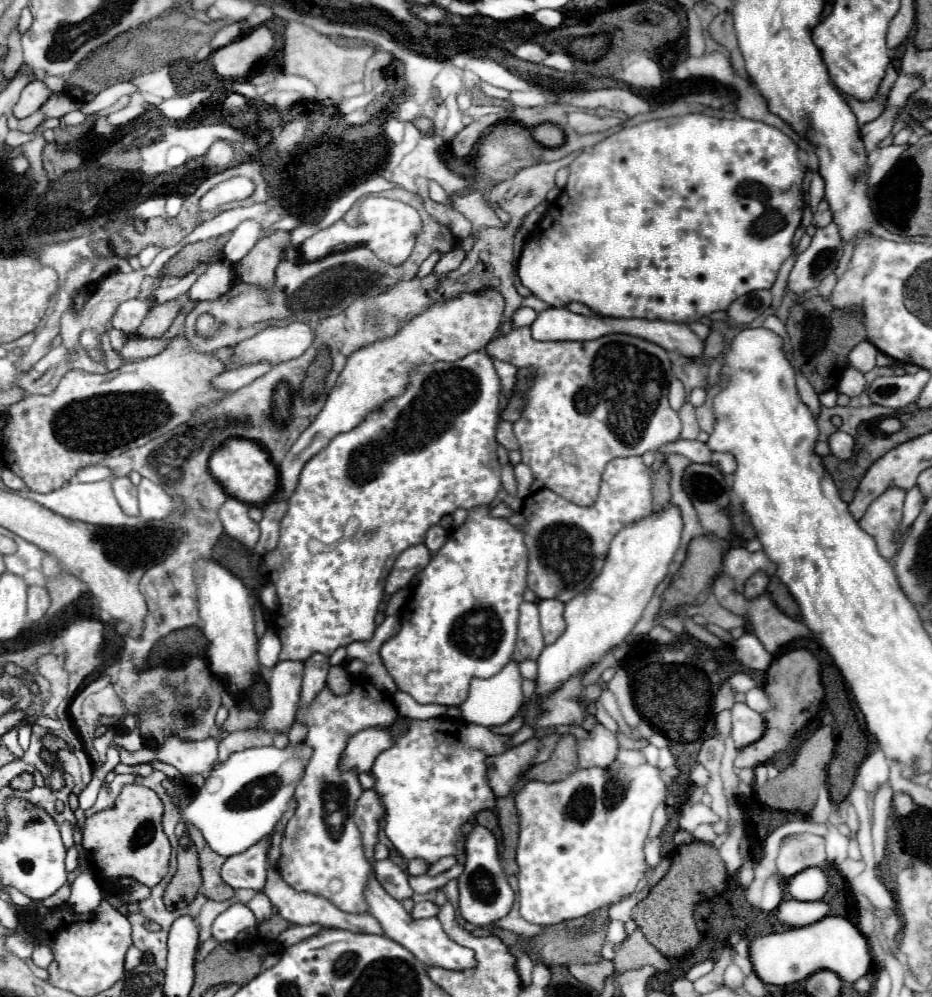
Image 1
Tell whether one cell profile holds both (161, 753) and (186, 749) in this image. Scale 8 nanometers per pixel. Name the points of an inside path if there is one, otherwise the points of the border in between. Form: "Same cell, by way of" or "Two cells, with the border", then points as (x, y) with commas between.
Same cell, by way of (174, 750)

